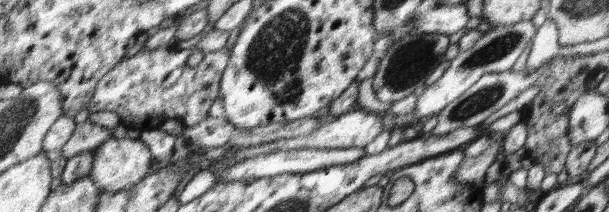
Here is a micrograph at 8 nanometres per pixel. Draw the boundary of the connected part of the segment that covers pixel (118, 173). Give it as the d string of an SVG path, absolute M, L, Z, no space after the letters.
M111 137L94 149L94 160L88 177L95 181L95 186L102 191L111 193L121 190L129 191L146 177L145 175L149 173L149 165L151 165L151 153L142 141Z

